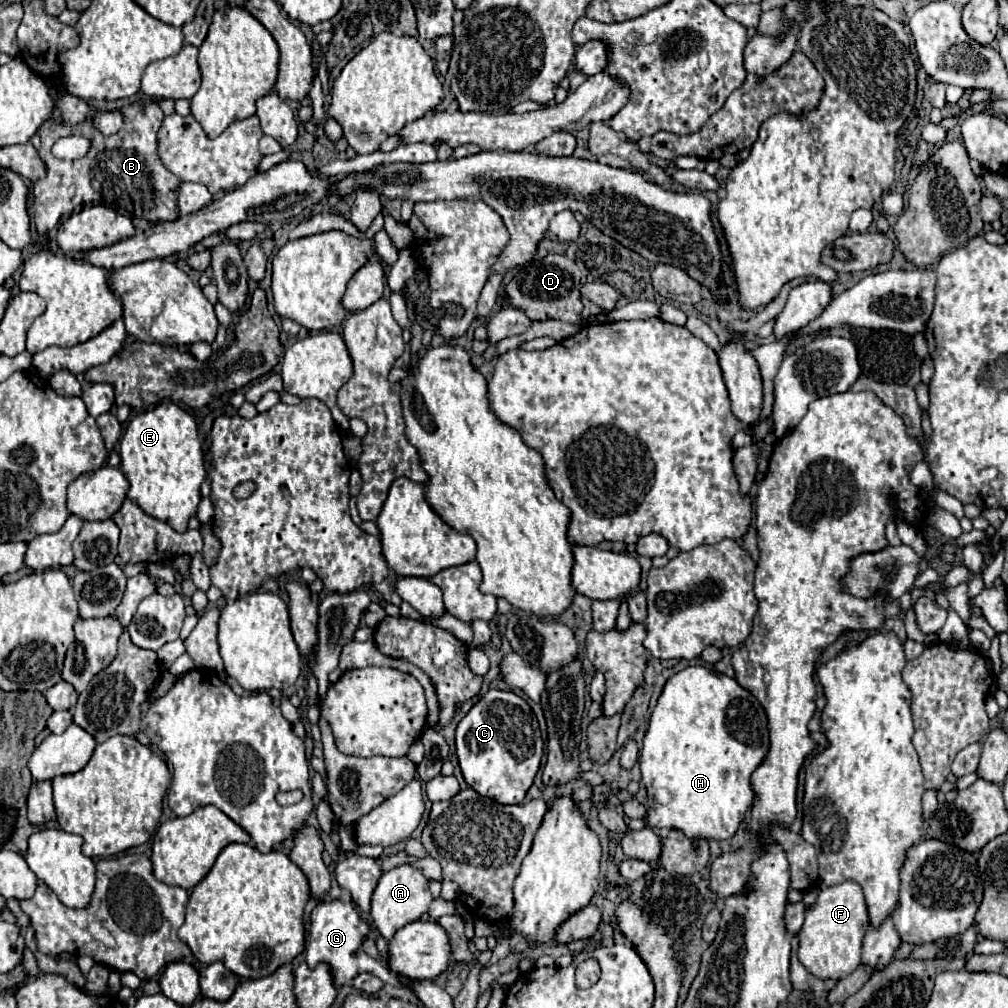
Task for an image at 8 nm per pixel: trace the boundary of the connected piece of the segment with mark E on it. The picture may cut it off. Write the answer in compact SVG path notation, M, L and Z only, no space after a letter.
M163 401L155 409L133 417L119 443L119 455L121 471L131 485L127 497L147 515L169 523L177 533L185 533L189 515L197 513L199 487L207 477L195 419L173 401Z

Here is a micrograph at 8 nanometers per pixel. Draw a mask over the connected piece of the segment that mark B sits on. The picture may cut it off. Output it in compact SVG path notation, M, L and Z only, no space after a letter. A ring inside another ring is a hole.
M129 103L121 109L117 109L125 123L117 135L103 137L95 121L87 117L85 121L77 125L67 125L57 119L47 119L41 129L39 137L43 141L43 147L39 151L43 163L47 165L47 175L39 181L33 181L33 219L35 229L39 235L49 233L57 227L59 219L65 213L71 213L73 199L79 199L79 203L85 203L83 191L89 189L87 181L107 181L107 199L89 199L89 203L101 203L105 207L133 207L133 215L139 217L139 203L141 203L141 215L143 219L151 223L159 221L175 221L177 219L177 187L183 183L173 175L159 159L157 155L157 131L163 123L163 111L159 103ZM67 135L85 135L91 139L91 149L83 159L77 161L63 161L55 159L51 153L51 145Z

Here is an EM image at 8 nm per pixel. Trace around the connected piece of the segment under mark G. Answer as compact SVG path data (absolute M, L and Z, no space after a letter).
M319 901L317 907L311 913L311 937L309 945L305 949L305 961L309 967L317 967L319 963L329 963L329 971L333 971L333 985L339 989L359 973L373 973L377 975L383 983L389 983L393 987L407 987L399 977L395 977L383 961L377 961L369 957L367 953L361 951L363 939L369 935L371 925L367 919L361 917L359 909L353 903L343 903L343 901Z

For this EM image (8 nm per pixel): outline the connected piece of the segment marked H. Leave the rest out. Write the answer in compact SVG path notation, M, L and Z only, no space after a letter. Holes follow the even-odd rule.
M687 667L683 671L679 671L677 675L673 675L665 687L663 687L663 693L651 713L651 719L649 719L649 729L645 733L645 739L643 739L643 747L641 747L641 755L639 755L639 765L641 765L641 777L643 777L643 783L647 787L647 793L649 793L649 813L647 813L647 823L651 827L667 827L667 829L679 829L683 831L685 835L689 835L689 839L715 839L715 841L723 841L723 839L731 839L739 825L743 823L745 819L745 813L749 811L749 807L753 805L753 799L755 799L755 791L751 787L751 775L753 771L767 759L767 753L769 753L769 729L767 729L767 715L761 707L761 703L747 691L743 689L735 679L727 677L727 675L721 675L721 673L715 673L711 669L705 669L705 667ZM659 793L667 793L667 801L653 801L655 795Z

